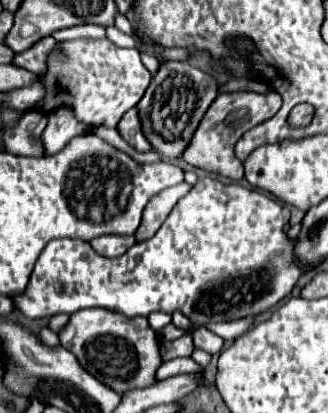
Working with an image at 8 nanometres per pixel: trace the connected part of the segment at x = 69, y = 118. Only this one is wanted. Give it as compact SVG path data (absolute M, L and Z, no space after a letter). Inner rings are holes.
M61 106L57 110L49 112L49 124L41 134L41 144L45 148L45 154L57 154L63 150L63 146L73 138L91 132L91 128L83 122L79 122L73 116L73 110L67 106Z

